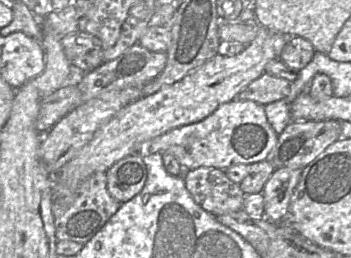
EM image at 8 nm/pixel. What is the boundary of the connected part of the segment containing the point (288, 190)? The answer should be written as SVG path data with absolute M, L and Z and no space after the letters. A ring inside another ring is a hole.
M275 169L262 191L264 218L278 224L287 218L291 197L301 173L300 169Z

